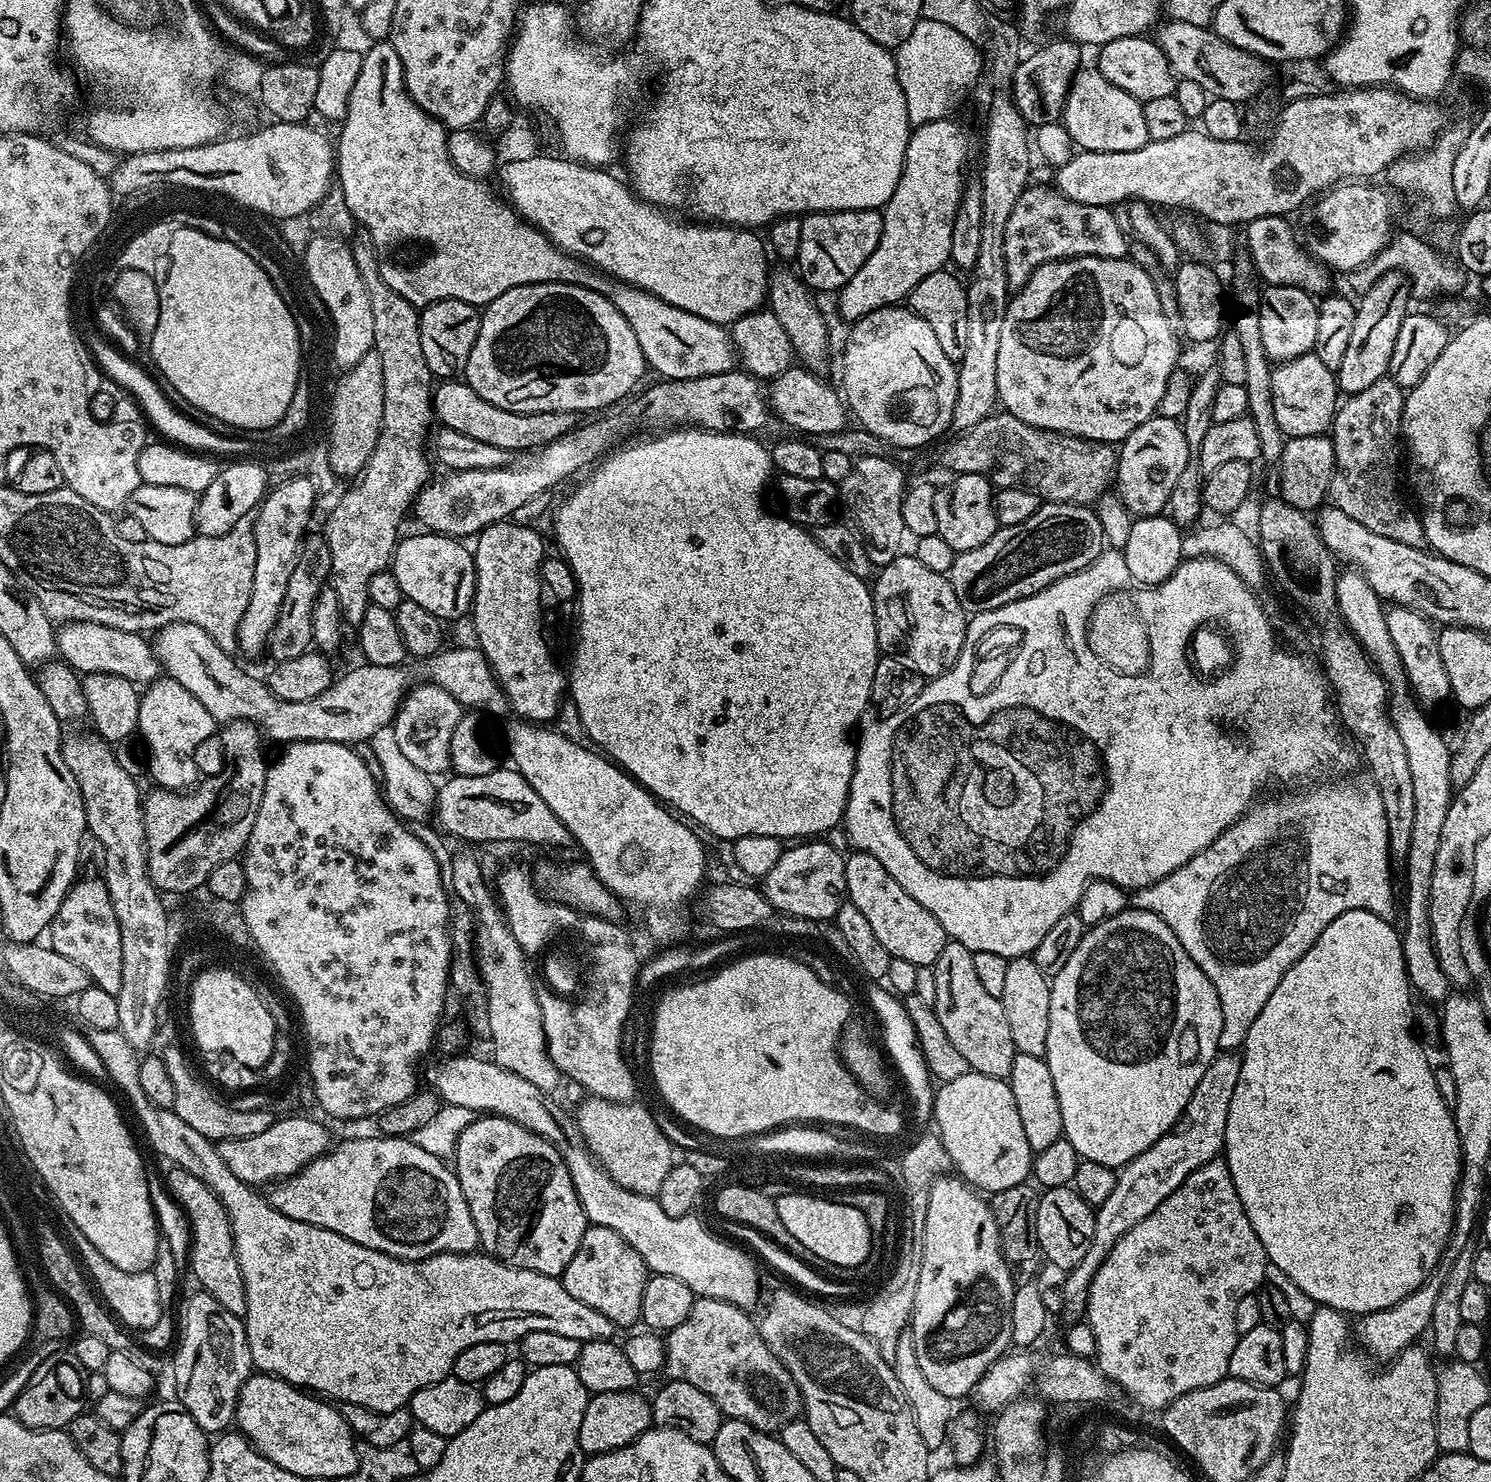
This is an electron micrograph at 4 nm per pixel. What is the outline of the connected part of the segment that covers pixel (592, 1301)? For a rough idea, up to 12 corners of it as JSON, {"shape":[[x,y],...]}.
{"shape":[[589,1226],[563,1282],[617,1326],[636,1324],[649,1278],[614,1230]]}

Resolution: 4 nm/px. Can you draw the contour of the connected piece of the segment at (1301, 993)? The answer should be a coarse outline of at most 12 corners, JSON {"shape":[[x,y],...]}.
{"shape":[[1338,914],[1240,1056],[1222,1156],[1317,1305],[1392,1308],[1462,1157],[1402,936]]}

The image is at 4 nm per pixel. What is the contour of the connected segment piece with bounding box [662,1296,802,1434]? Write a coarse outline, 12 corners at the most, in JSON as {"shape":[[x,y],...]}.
{"shape":[[699,1297],[662,1372],[776,1434],[800,1391],[736,1304]]}

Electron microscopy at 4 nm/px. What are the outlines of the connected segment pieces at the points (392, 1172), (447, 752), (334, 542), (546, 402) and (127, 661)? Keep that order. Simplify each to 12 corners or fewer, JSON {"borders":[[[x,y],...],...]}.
{"borders":[[[411,1138],[275,1181],[286,1218],[399,1260],[480,1248],[455,1171]],[[423,682],[400,705],[394,727],[407,760],[447,773],[462,705]],[[370,233],[350,243],[374,313],[377,445],[322,535],[341,621],[430,480],[434,377],[417,305],[386,286]],[[576,284],[483,305],[462,376],[502,410],[592,412],[646,373]],[[89,620],[56,628],[75,672],[118,674],[137,686],[161,675],[141,633]]]}

